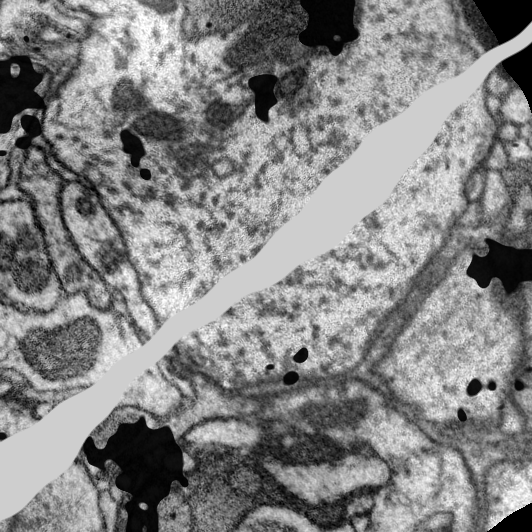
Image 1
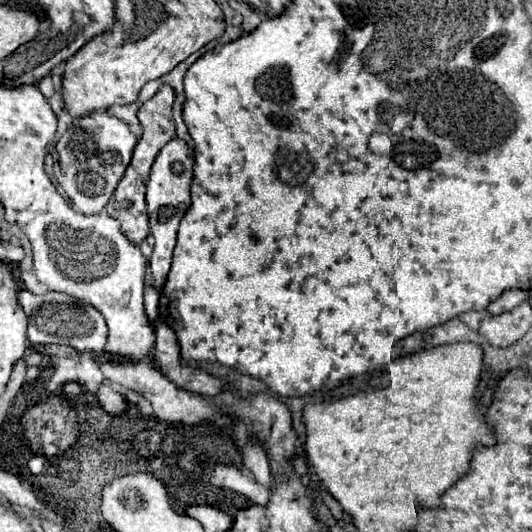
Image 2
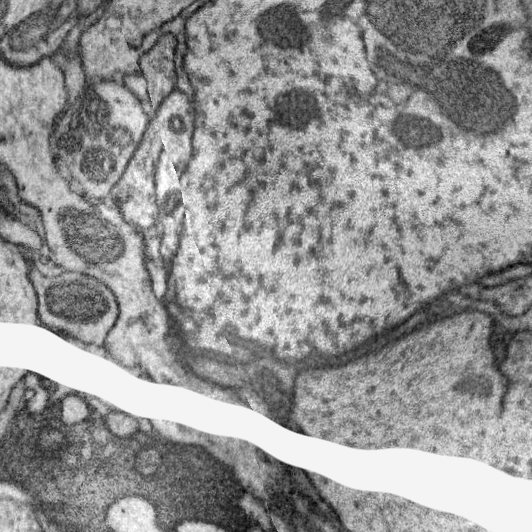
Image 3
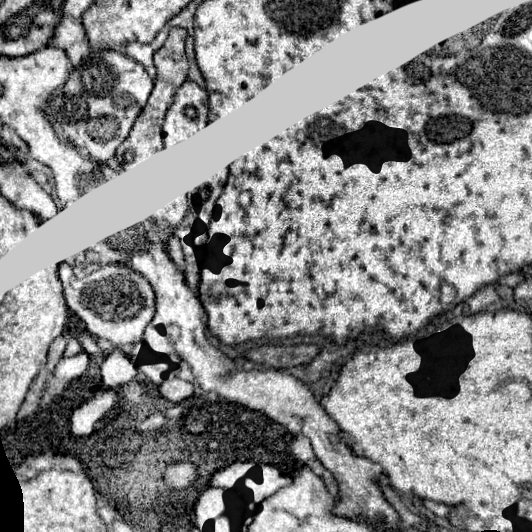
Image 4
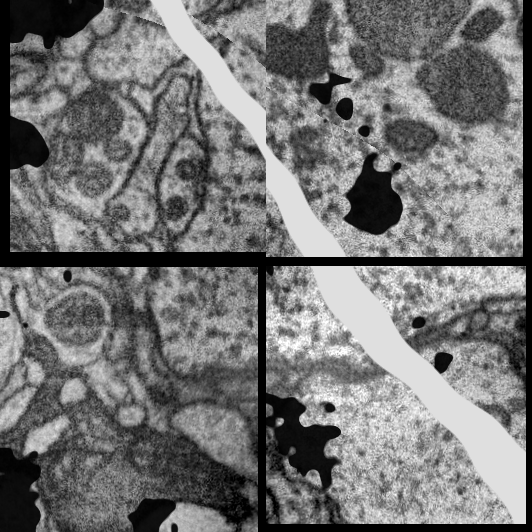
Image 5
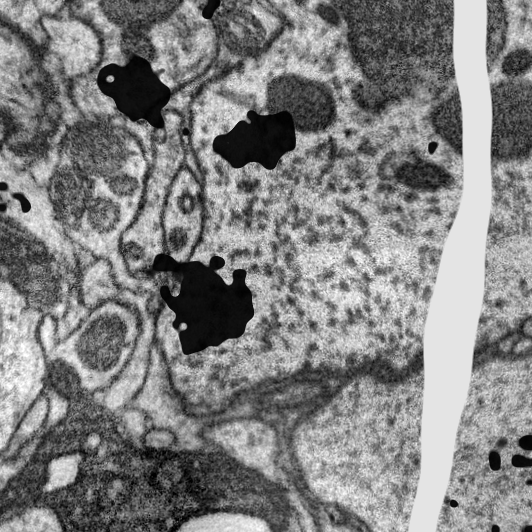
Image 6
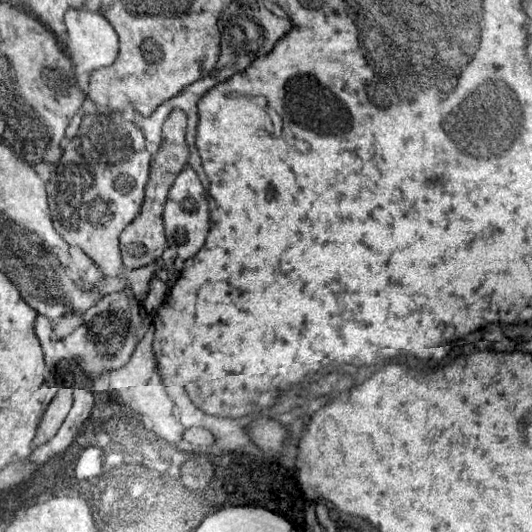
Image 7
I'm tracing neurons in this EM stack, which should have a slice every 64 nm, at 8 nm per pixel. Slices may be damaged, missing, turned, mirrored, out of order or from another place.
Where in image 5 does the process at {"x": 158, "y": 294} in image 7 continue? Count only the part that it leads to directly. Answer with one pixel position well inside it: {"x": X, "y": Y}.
{"x": 90, "y": 158}

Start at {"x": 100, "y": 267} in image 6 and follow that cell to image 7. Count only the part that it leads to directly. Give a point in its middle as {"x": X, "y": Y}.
{"x": 94, "y": 276}

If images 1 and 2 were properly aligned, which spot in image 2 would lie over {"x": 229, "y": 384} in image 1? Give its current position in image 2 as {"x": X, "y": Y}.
{"x": 189, "y": 352}

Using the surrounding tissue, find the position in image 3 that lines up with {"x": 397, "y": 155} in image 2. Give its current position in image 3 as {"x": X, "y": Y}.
{"x": 399, "y": 130}

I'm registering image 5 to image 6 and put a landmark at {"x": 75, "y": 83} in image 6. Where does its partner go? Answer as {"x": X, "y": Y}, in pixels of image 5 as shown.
{"x": 97, "y": 45}

